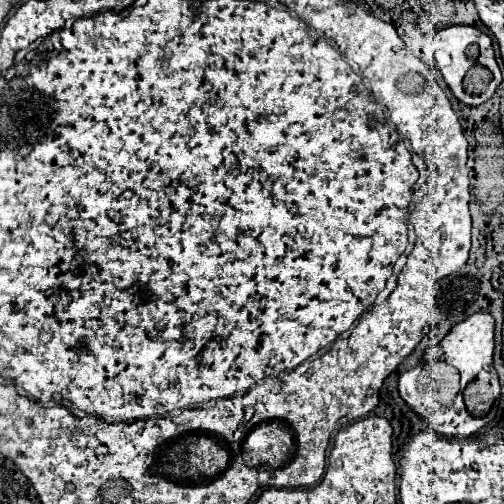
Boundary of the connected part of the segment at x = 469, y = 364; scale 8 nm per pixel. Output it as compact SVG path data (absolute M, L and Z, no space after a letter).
M480 312L480 314L474 314L470 318L466 318L464 322L456 324L448 332L448 336L442 340L442 350L444 350L442 360L448 362L450 366L454 366L460 372L460 392L463 392L468 382L482 380L482 382L488 382L492 386L492 392L496 396L500 394L499 378L496 376L496 370L494 370L494 364L492 364L492 352L494 352L494 318L490 314Z

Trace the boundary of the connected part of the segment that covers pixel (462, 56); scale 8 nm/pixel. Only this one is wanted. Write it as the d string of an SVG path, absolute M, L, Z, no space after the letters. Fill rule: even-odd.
M458 24L458 26L448 26L448 28L442 28L436 32L434 36L434 48L436 48L436 68L440 70L440 74L444 76L444 82L448 84L448 88L452 90L452 94L462 102L462 104L468 104L468 106L480 106L482 102L490 100L492 94L496 92L498 84L502 82L502 76L500 76L500 70L498 70L498 64L496 64L496 58L494 58L494 50L492 50L492 40L488 34L480 32L478 28L474 26L466 26L466 24ZM472 66L484 66L492 72L492 80L488 84L488 88L478 94L478 96L468 96L462 88L462 80L464 80L464 74L472 68Z

